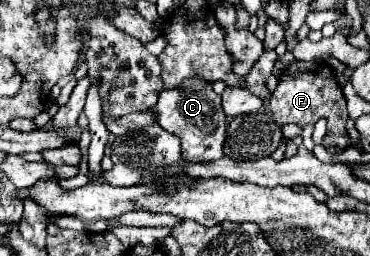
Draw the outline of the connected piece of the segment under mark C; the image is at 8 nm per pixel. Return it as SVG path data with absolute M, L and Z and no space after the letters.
M194 77L184 81L176 89L164 89L158 97L158 105L152 109L158 123L180 137L182 155L186 161L212 161L224 155L226 141L226 115L220 105L220 95L212 91L212 85Z

